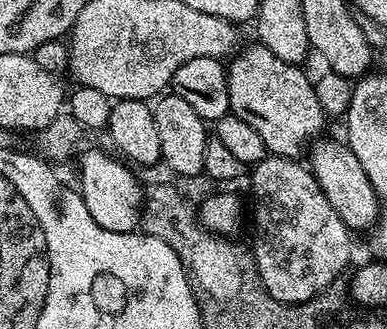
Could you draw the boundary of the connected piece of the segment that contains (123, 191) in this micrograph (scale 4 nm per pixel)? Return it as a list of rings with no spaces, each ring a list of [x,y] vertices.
[[[87,150],[80,156],[77,189],[81,195],[81,204],[89,208],[89,216],[95,221],[96,227],[118,234],[130,234],[140,225],[137,208],[143,205],[145,190],[142,185],[139,187],[135,179],[136,171],[126,161],[111,154],[103,150]]]

